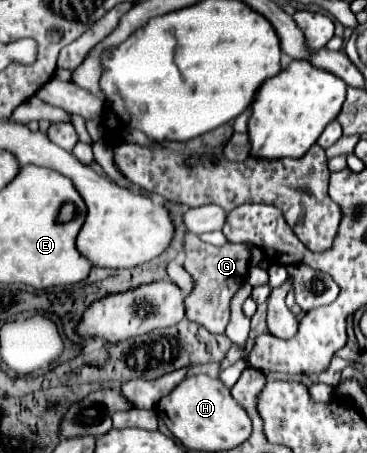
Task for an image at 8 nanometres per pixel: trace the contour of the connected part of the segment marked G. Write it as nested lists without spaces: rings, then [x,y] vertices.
[[[185,232],[185,270],[193,278],[193,290],[185,296],[185,310],[187,320],[201,324],[205,330],[213,334],[225,334],[231,316],[231,298],[239,292],[243,282],[247,280],[249,260],[251,260],[251,246],[247,244],[225,244],[225,246],[211,246],[199,240],[193,232]]]

